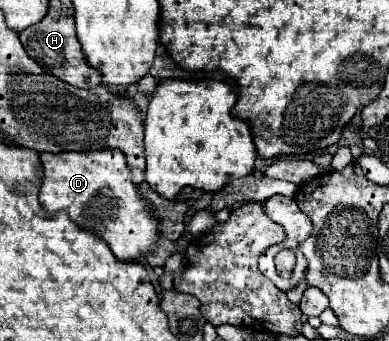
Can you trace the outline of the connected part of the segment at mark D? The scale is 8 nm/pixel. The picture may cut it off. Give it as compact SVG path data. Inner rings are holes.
M105 149L105 151L83 151L83 153L43 153L41 163L43 163L43 185L39 189L39 201L45 211L49 213L65 211L73 219L73 223L77 223L81 229L87 229L97 237L105 239L113 255L123 263L139 261L159 245L161 239L159 219L153 217L153 209L149 201L139 193L137 185L131 181L131 171L121 151Z

